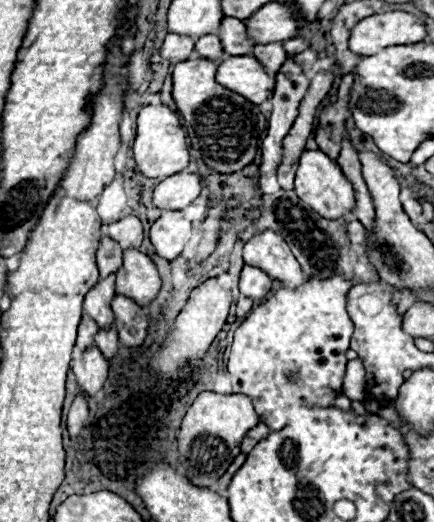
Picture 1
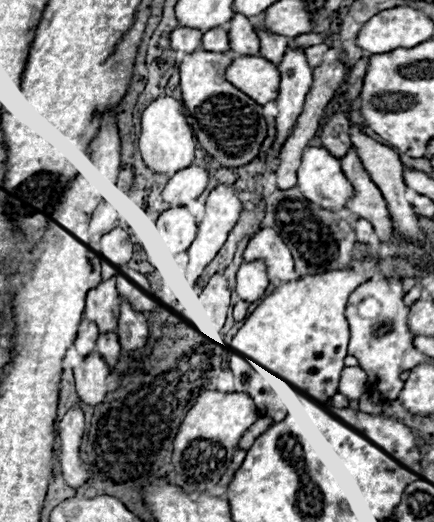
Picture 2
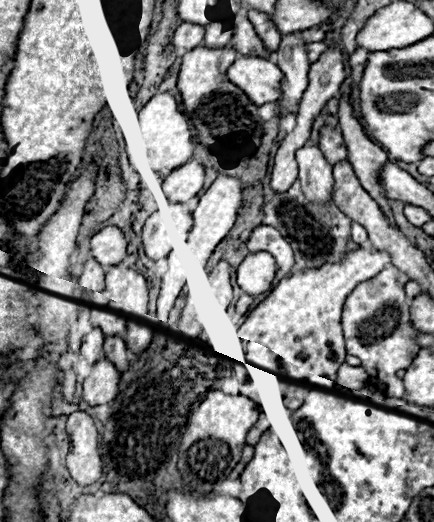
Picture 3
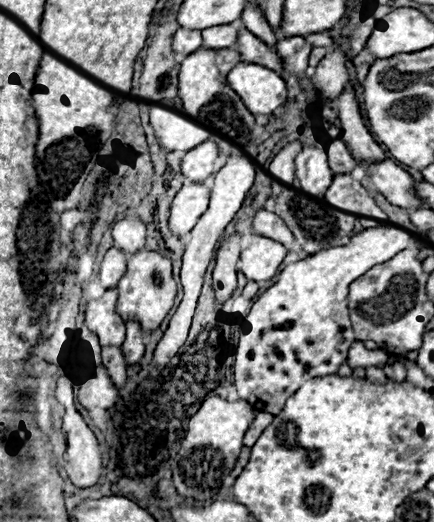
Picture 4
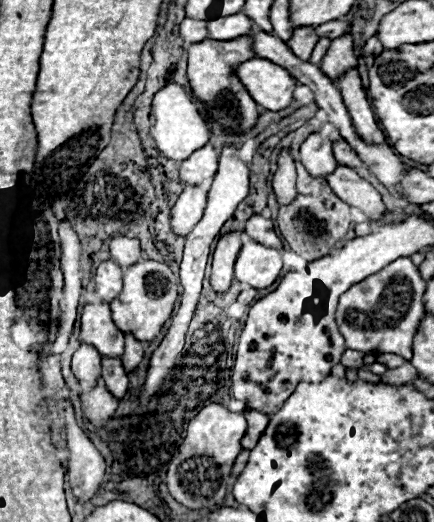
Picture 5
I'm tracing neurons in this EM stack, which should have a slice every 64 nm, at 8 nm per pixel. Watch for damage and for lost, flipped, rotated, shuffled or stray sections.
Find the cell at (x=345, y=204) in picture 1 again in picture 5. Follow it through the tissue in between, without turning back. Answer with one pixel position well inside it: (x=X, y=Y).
(x=317, y=154)

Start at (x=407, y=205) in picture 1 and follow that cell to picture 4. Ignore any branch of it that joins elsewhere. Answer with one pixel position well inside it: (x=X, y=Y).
(x=425, y=220)

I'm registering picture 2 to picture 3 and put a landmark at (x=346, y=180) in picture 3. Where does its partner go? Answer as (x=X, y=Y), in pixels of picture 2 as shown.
(x=355, y=176)

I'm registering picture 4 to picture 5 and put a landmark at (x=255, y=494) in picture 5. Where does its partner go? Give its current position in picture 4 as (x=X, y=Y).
(x=257, y=490)

